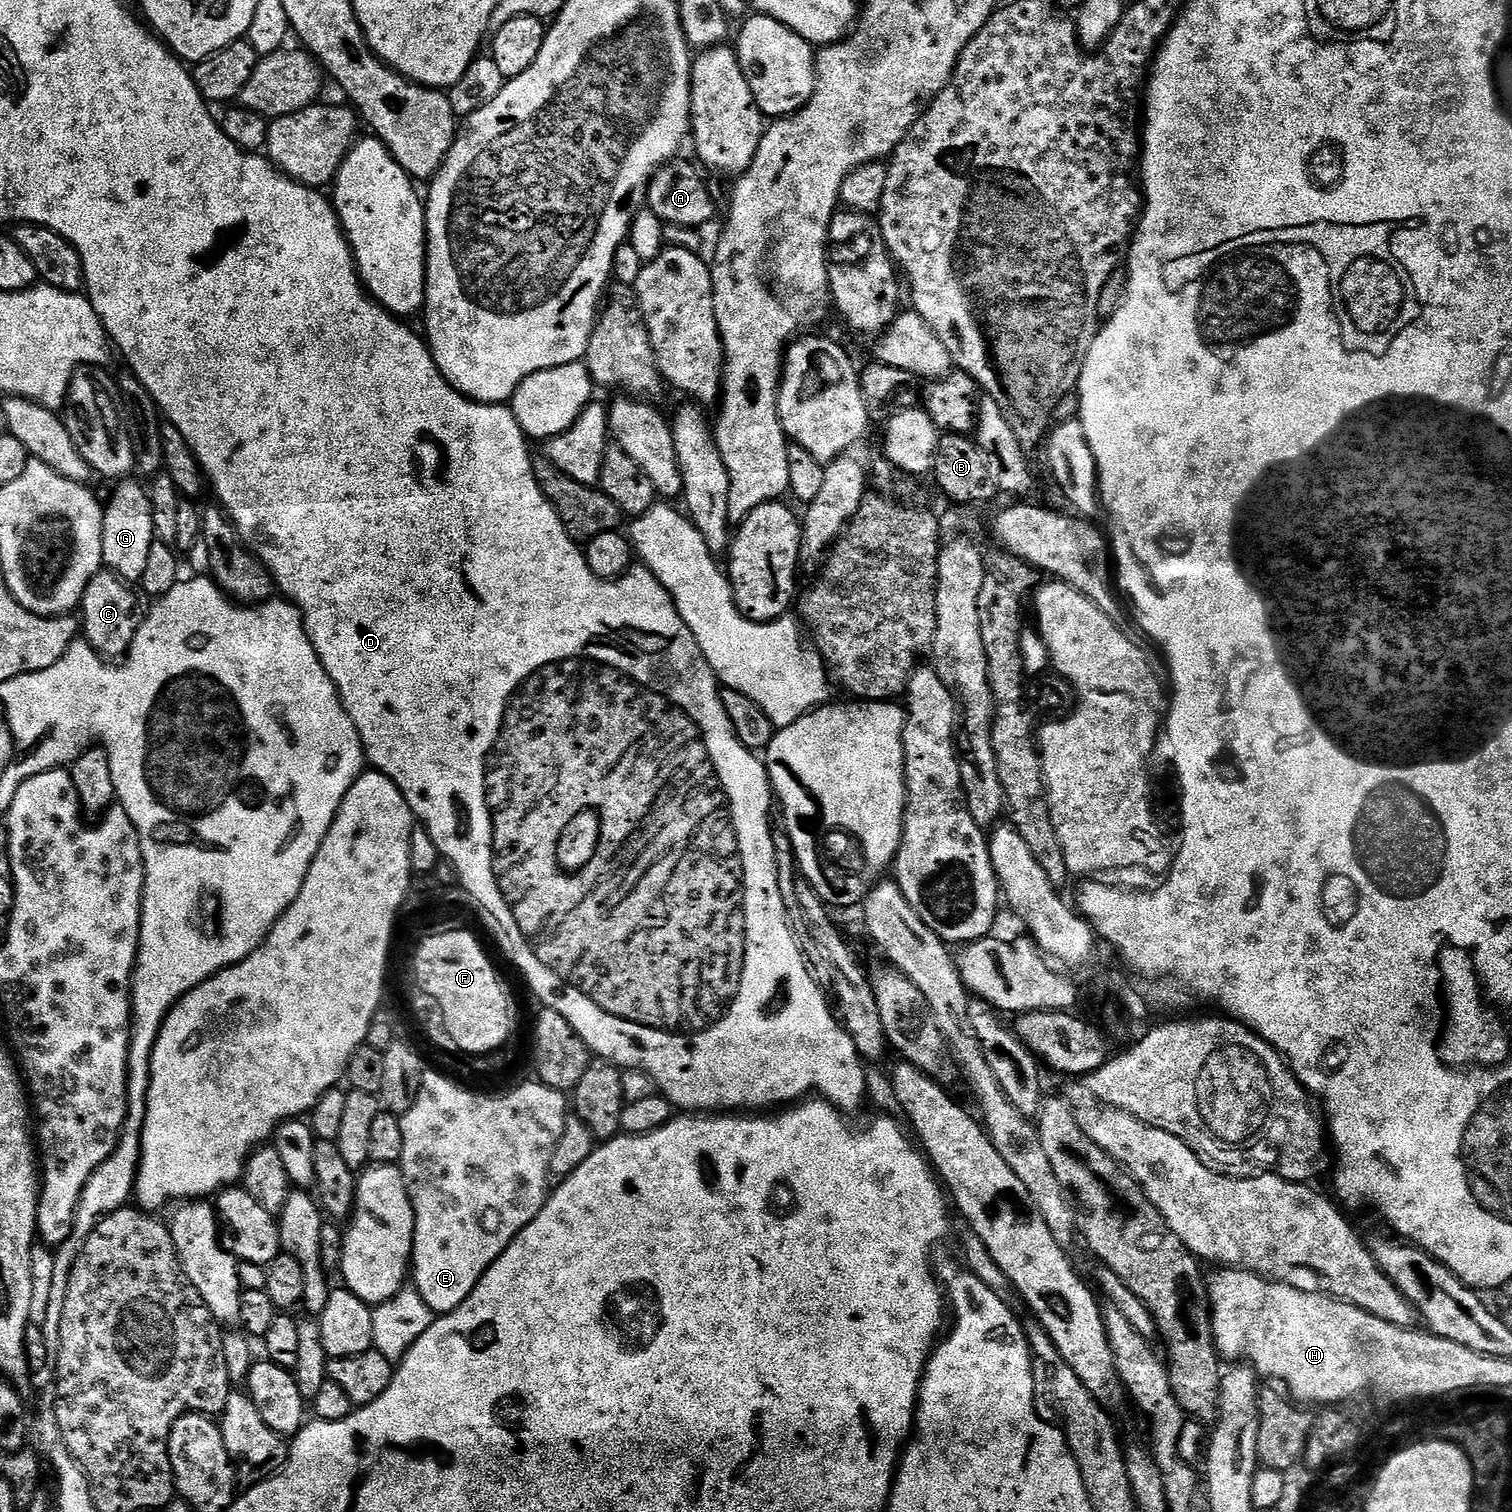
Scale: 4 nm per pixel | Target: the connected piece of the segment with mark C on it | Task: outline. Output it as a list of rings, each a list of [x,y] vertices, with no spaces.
[[[107,570],[100,571],[92,579],[90,586],[86,586],[86,594],[78,612],[82,617],[82,636],[88,641],[91,651],[98,652],[105,658],[127,657],[141,622],[141,617],[136,616],[135,591],[137,589],[129,581]]]

